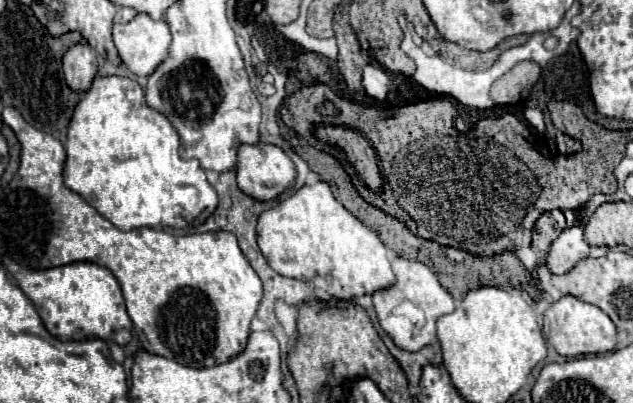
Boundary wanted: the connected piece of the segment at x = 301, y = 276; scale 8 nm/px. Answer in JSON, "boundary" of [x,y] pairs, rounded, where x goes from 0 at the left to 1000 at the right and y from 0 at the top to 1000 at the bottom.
{"boundary":[[[515,452],[480,462],[468,471],[468,481],[442,501],[442,511],[417,526],[408,541],[408,610],[430,670],[455,690],[493,700],[496,715],[515,720],[531,744],[556,744],[575,730],[591,730],[591,720],[610,720],[610,710],[622,710],[613,615],[603,605],[603,596],[600,600],[597,581],[588,566],[575,561],[537,501],[528,496],[524,471]]]}

